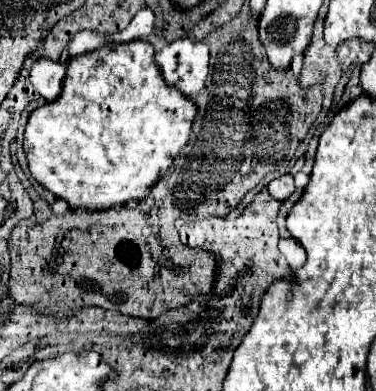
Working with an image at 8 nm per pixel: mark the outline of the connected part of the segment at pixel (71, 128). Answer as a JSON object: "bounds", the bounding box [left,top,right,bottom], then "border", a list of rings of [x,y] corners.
{"bounds":[25,41,197,211],"border":[[[127,41],[113,47],[103,45],[69,59],[63,91],[57,101],[31,113],[25,127],[29,171],[37,183],[59,199],[65,199],[73,209],[85,207],[89,211],[101,211],[131,199],[145,199],[153,183],[167,173],[177,153],[187,145],[195,115],[197,105],[163,79],[151,43]]]}

